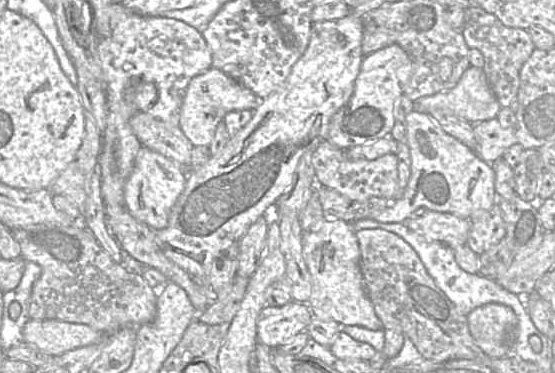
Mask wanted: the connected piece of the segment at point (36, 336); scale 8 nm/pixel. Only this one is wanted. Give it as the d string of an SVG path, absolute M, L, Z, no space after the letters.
M29 319L23 327L24 341L36 346L52 356L57 356L67 351L92 345L103 338L103 334L89 325L70 323L59 320Z

